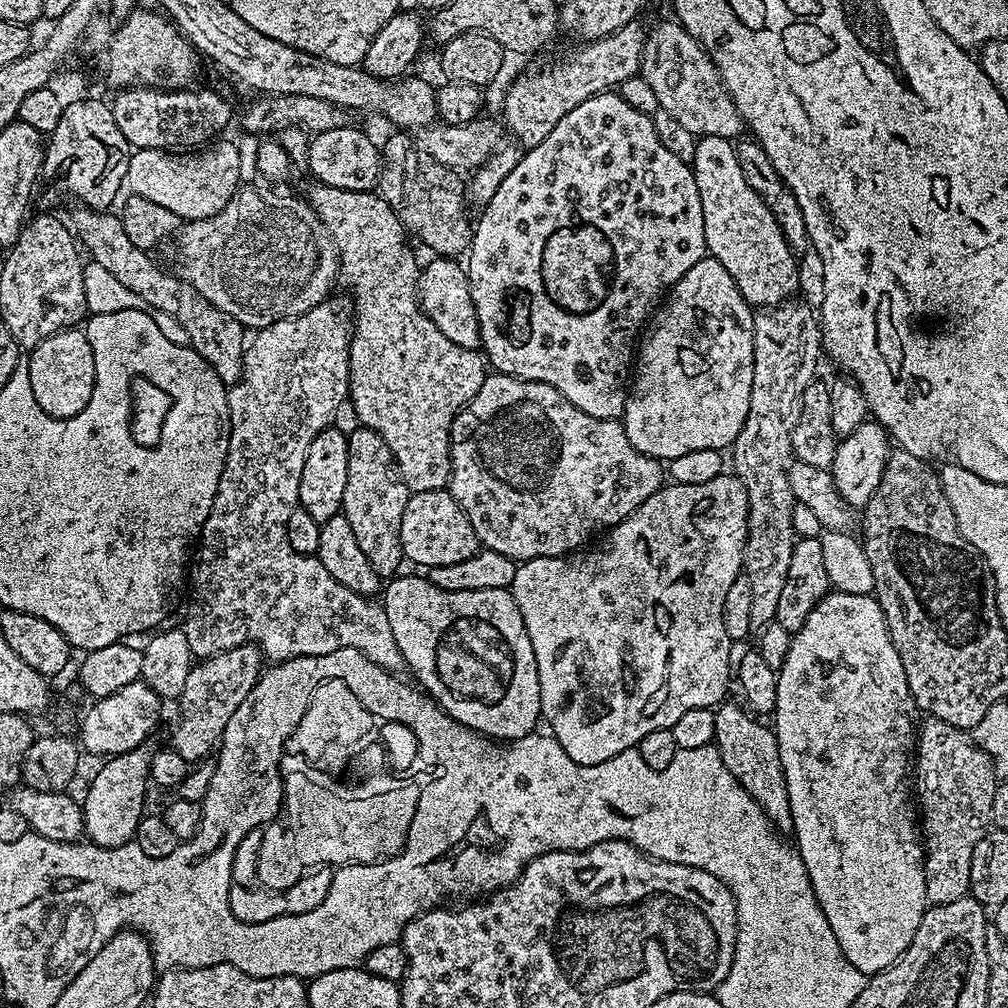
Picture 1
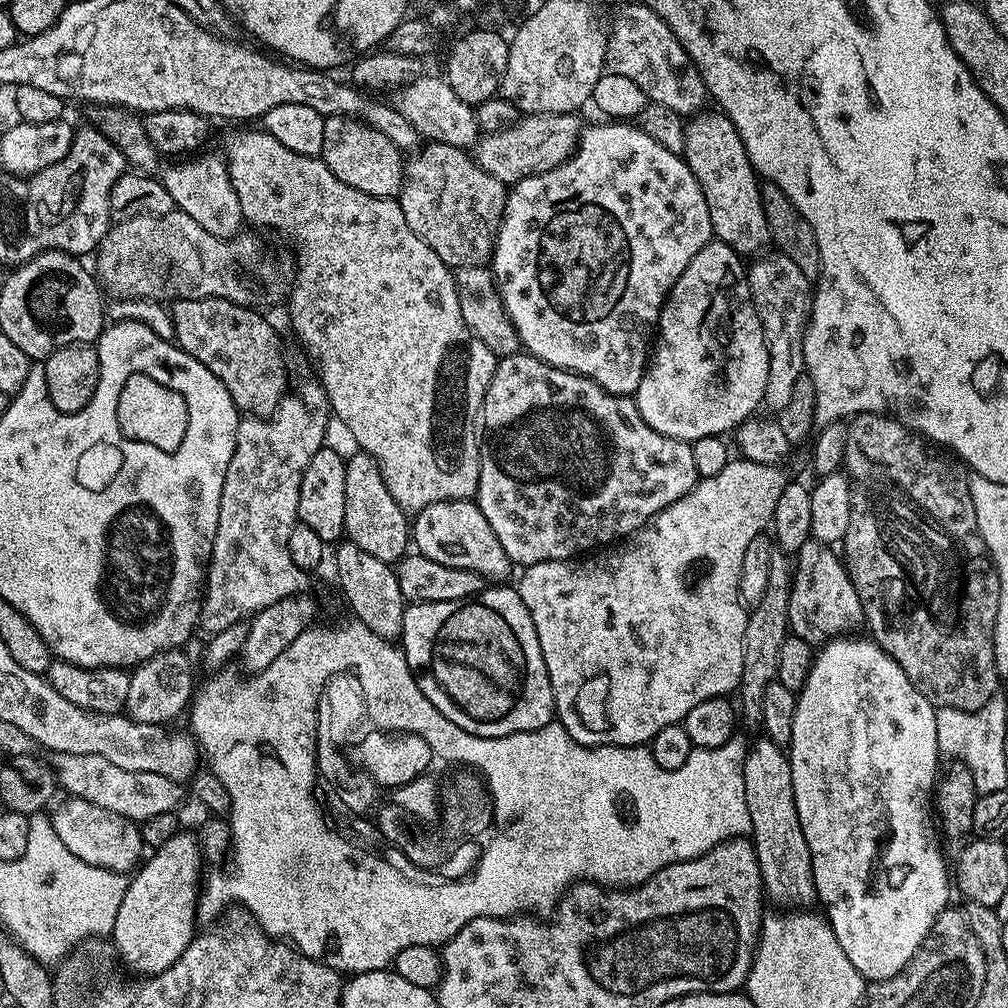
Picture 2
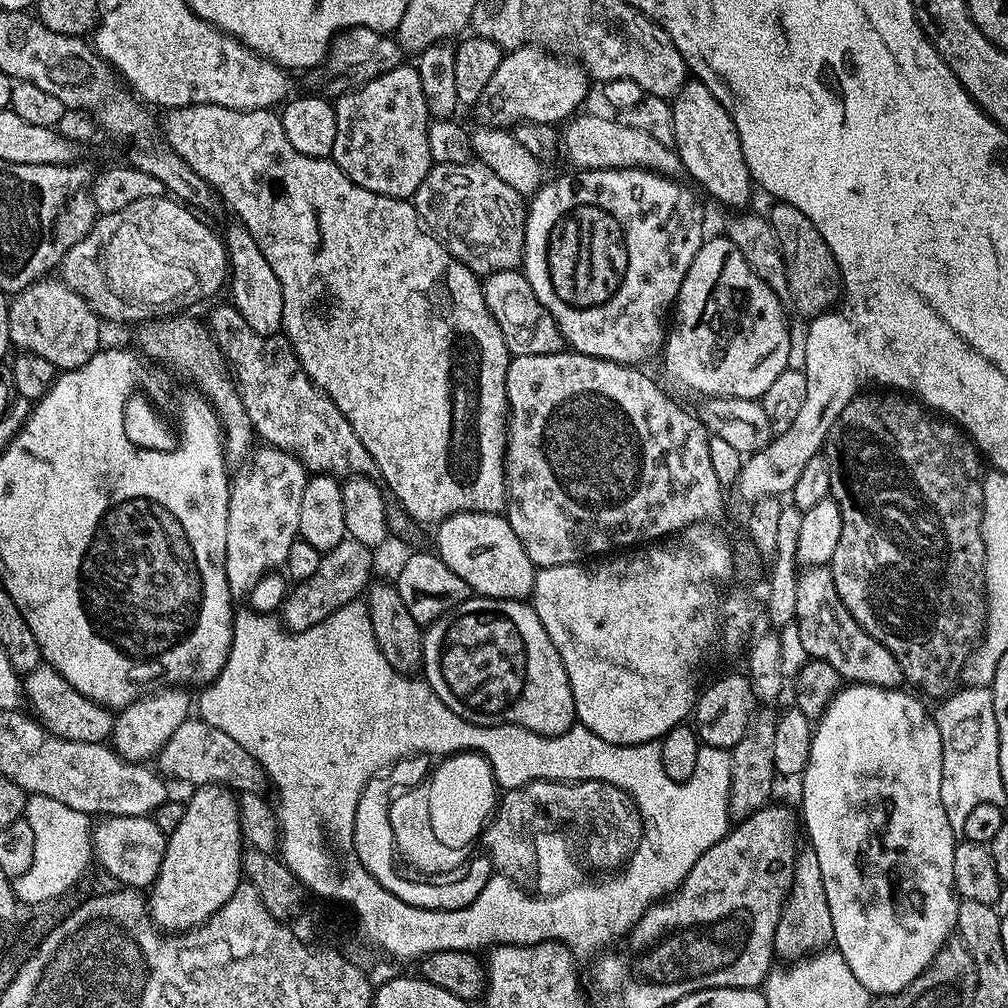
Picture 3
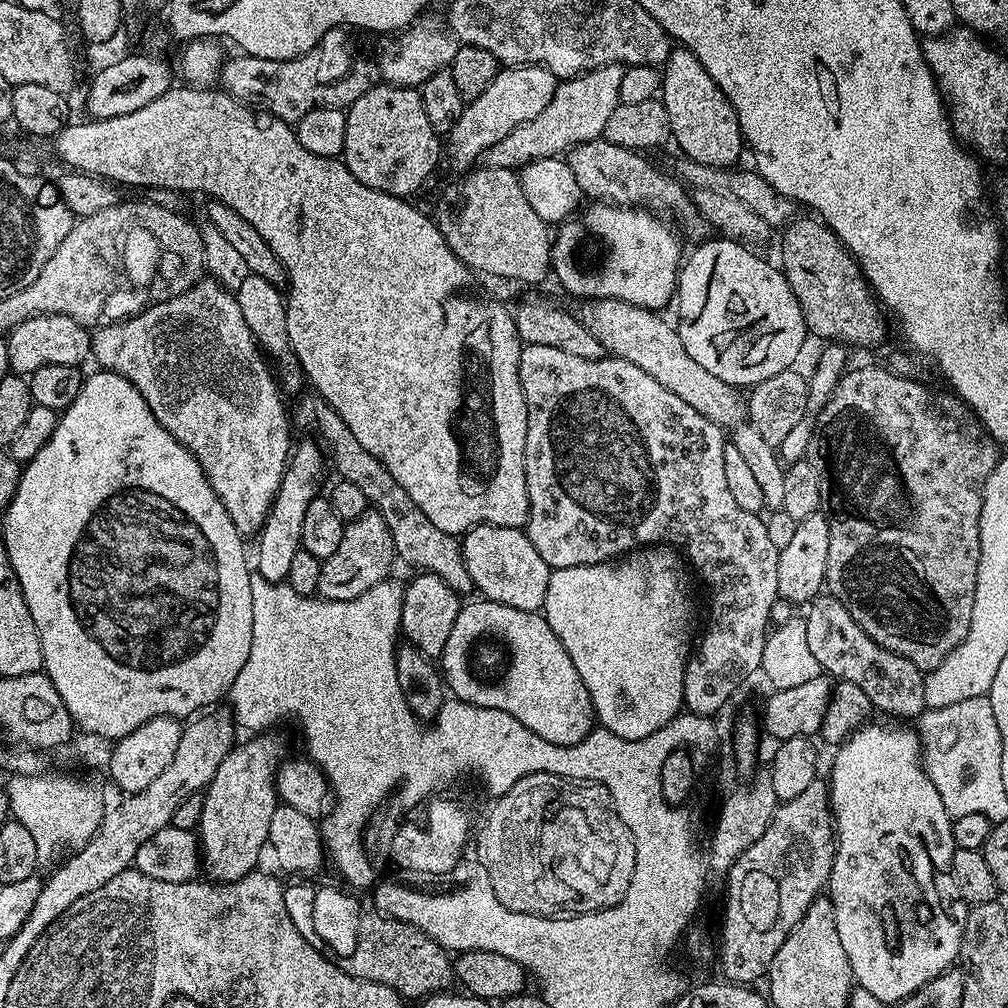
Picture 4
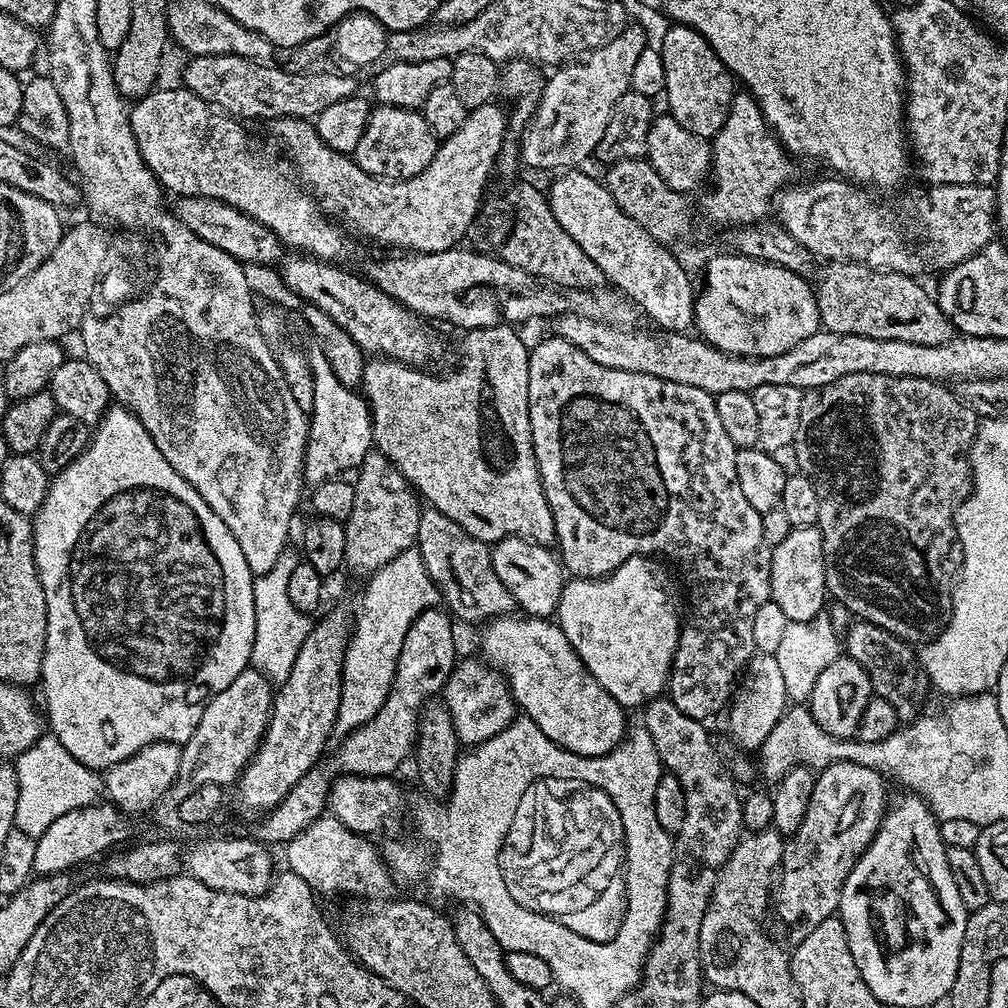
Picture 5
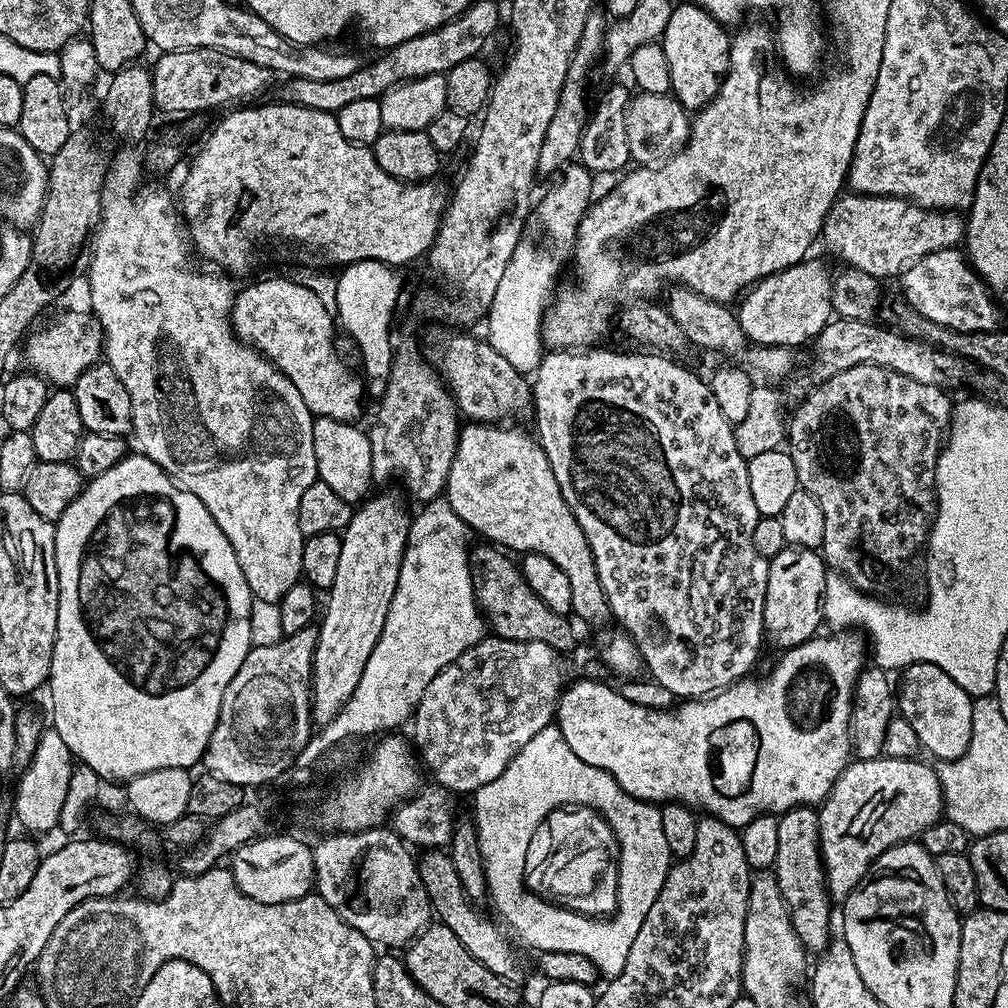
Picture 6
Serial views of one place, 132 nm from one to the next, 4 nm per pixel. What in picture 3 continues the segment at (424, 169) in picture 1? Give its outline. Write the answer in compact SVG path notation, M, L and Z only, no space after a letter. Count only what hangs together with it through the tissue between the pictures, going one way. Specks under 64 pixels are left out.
M433 163L422 186L418 186L414 203L424 227L447 248L450 255L462 261L477 277L489 276L491 272L510 272L523 265L525 197L506 186L506 182L502 182L502 178L498 178L498 174L494 174L494 170L485 164Z

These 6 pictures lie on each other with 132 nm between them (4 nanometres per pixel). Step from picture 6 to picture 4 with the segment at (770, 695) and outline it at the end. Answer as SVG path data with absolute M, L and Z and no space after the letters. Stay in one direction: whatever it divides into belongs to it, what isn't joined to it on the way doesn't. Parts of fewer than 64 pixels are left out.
M476 598L473 604L465 603L458 618L454 618L454 630L450 630L450 639L446 642L446 650L438 657L438 664L451 695L453 692L459 703L509 712L522 726L546 738L546 742L562 746L577 744L591 734L597 723L590 694L582 678L578 678L570 654L566 654L566 646L562 646L558 634L550 630L540 612L514 610L514 606L483 598Z

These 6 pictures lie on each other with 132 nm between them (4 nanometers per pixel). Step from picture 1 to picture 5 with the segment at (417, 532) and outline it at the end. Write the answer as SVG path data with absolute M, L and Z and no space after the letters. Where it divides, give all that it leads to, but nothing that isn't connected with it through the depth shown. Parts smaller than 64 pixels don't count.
M508 536L505 540L497 540L491 550L494 570L498 578L502 578L502 586L510 590L521 613L532 618L548 618L559 609L566 569L551 547L524 540L521 536Z

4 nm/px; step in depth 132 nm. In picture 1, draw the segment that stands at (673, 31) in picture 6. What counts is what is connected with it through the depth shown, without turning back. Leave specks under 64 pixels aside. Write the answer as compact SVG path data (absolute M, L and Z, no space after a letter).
M717 136L699 137L690 167L702 198L707 255L730 270L748 305L775 306L793 299L800 284L800 276L796 273L797 253L790 250L766 202L750 190L746 177L742 175L742 166L738 166L736 144Z

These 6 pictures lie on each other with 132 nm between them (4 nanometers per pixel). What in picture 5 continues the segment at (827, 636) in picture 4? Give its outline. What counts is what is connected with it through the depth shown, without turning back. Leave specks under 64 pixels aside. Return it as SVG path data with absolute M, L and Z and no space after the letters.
M867 622L853 623L848 634L846 655L854 658L862 670L866 670L873 693L894 706L897 721L911 722L917 719L925 711L924 699L930 693L930 681L920 665L917 649L907 640L899 640L894 634Z

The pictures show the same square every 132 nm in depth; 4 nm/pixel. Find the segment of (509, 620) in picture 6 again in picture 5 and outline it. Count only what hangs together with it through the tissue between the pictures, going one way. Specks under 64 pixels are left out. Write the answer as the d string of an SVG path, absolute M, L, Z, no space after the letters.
M425 507L420 514L415 547L420 549L422 562L440 589L447 611L457 621L465 620L468 624L480 626L489 620L507 616L516 608L510 590L502 586L502 578L498 578L494 570L491 547L483 540L466 534L454 518L446 518L446 514L437 508Z

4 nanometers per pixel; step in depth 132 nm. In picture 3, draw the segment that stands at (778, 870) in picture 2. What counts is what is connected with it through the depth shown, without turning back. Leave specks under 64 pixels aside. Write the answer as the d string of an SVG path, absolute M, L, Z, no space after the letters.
M804 846L796 853L796 865L792 871L792 885L788 891L788 899L784 902L784 909L778 918L778 926L774 930L772 951L781 961L791 962L803 958L817 950L824 950L833 943L834 922L830 918L830 906L826 902L826 886L822 886L822 870L818 867L818 854L810 846Z

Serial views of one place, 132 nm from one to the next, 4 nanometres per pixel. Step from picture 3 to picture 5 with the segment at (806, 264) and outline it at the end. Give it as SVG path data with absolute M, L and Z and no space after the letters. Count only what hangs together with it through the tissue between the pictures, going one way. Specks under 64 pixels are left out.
M828 262L823 265L820 281L815 281L816 305L823 331L834 334L858 334L862 338L882 338L894 342L918 342L918 346L942 346L954 335L951 322L942 314L935 295L920 285L914 276L901 272L883 272L881 268L867 268L864 264Z

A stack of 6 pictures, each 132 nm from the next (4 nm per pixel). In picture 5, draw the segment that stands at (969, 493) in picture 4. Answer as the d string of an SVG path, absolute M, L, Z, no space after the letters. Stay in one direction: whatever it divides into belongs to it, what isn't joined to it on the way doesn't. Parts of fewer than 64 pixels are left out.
M846 374L830 382L825 388L809 388L805 391L794 445L795 467L808 476L818 490L816 524L822 534L827 595L835 603L844 605L853 617L878 626L894 634L899 640L907 640L913 646L923 646L935 640L944 631L952 610L954 581L957 579L960 564L964 561L962 546L956 537L956 509L972 490L970 453L972 444L976 441L978 417L974 409L966 407L959 395L948 388L951 387L922 378L894 378L886 374Z

